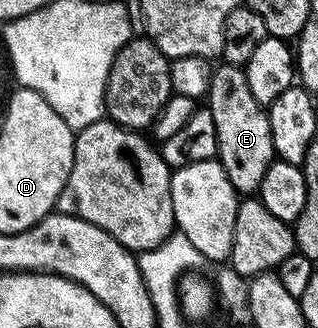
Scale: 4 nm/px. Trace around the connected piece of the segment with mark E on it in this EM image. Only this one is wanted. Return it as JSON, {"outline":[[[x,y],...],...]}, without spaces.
{"outline":[[[219,63],[219,66],[216,64],[211,71],[205,105],[213,115],[219,144],[217,160],[223,165],[229,183],[239,195],[254,194],[276,156],[267,118],[268,110],[259,105],[257,99],[253,99],[253,91],[249,91],[246,68],[226,63]]]}

